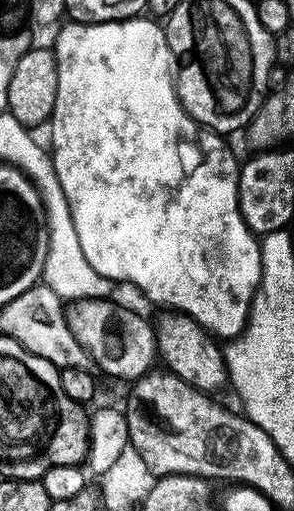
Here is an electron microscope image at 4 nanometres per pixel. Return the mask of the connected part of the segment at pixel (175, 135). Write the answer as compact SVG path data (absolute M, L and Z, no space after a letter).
M146 16L130 17L127 21L103 21L85 25L67 23L67 26L55 37L53 52L57 59L57 103L49 122L51 129L50 155L55 164L57 179L61 179L61 188L65 190L65 199L69 199L69 211L73 211L73 227L77 227L77 239L81 242L81 251L89 259L89 267L97 275L105 275L112 283L128 281L136 285L141 292L157 304L168 310L183 313L193 318L208 334L215 333L222 339L233 339L247 325L247 315L251 312L251 299L259 287L261 275L260 238L247 228L239 210L239 170L240 158L231 154L224 138L212 129L199 126L179 102L177 77L173 72L171 48L167 42L164 26L155 21L146 21Z

